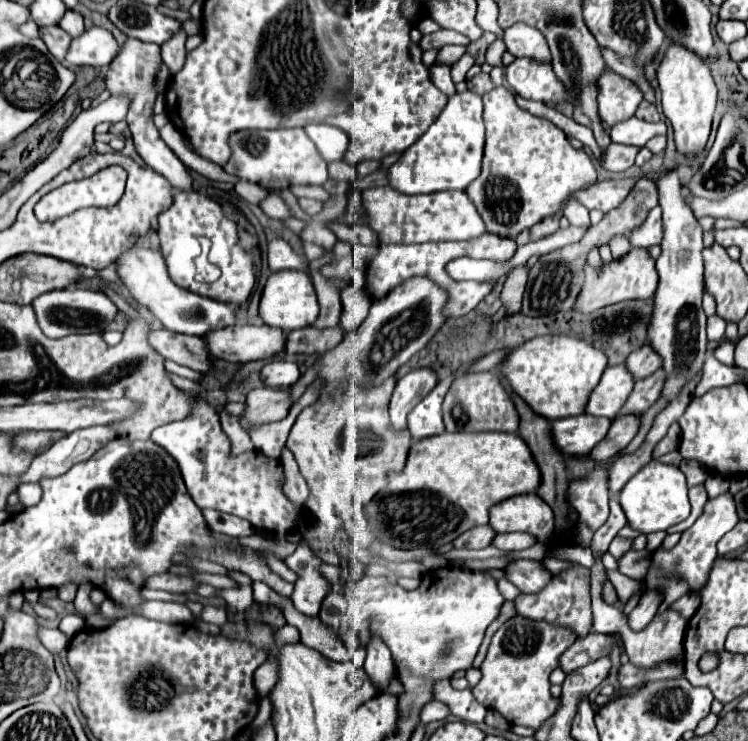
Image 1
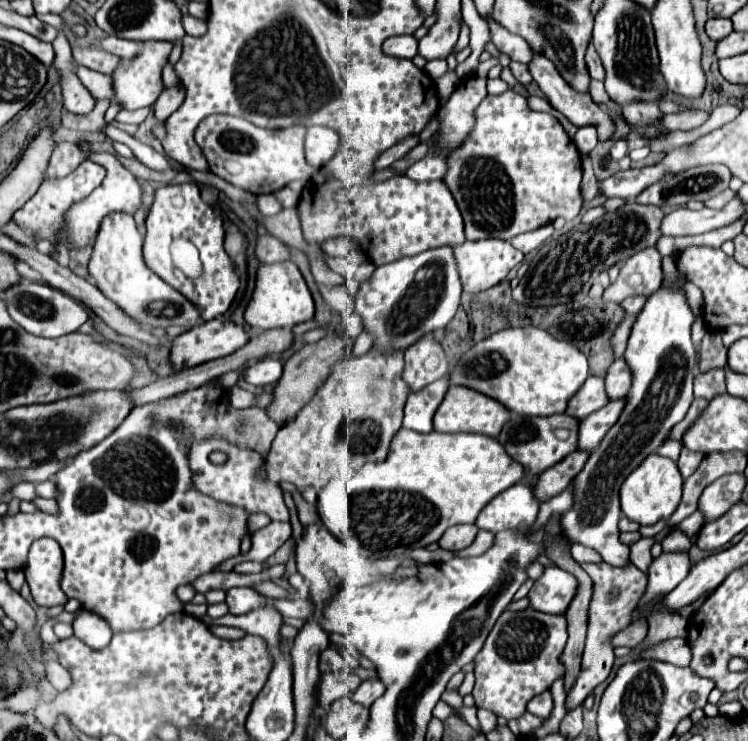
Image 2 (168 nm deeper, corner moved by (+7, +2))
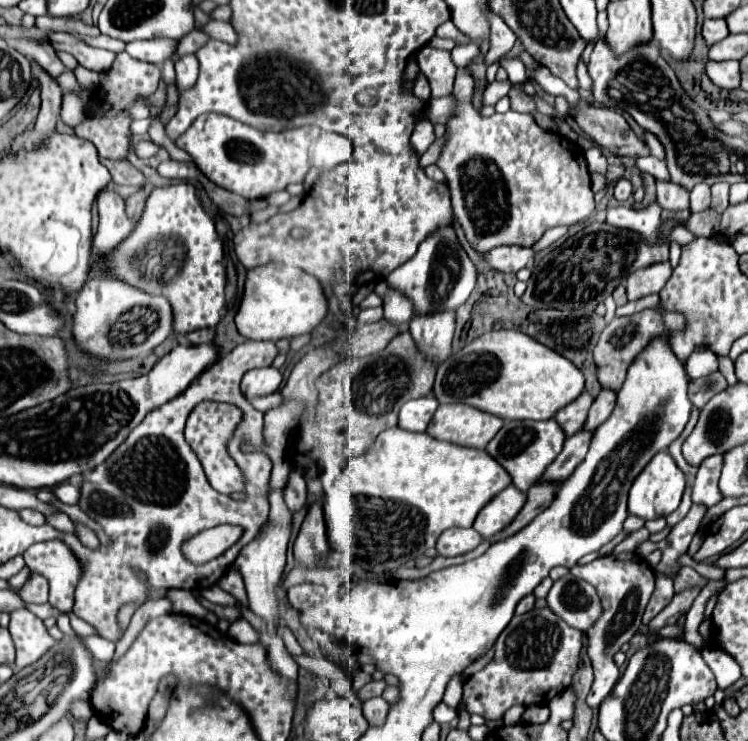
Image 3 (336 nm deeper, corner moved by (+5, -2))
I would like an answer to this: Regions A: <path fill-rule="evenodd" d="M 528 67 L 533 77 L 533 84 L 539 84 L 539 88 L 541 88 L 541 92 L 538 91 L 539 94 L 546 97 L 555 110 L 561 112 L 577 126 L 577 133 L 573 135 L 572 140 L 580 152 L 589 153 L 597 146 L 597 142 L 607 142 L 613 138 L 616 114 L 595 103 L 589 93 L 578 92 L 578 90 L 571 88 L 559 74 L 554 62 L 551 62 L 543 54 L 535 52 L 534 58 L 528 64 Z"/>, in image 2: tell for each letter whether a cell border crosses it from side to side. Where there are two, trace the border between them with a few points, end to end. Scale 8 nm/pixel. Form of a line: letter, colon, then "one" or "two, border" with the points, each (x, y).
A: two, border (577, 129), (581, 126), (591, 125), (596, 132), (598, 141)

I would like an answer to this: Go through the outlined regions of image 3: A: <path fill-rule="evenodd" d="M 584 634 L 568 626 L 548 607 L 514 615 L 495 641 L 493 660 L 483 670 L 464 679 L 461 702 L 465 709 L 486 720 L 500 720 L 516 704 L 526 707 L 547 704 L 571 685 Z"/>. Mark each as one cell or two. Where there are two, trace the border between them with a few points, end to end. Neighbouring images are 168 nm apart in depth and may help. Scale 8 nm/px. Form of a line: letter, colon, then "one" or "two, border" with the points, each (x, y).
A: one

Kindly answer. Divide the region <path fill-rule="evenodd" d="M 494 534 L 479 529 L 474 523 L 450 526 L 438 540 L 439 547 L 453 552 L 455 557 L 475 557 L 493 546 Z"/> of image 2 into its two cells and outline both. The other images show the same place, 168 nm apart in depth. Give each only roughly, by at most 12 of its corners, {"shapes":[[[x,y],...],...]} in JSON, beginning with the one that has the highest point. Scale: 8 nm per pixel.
{"shapes":[[[474,523],[450,526],[438,540],[450,552],[464,550],[475,541]],[[479,529],[475,541],[464,550],[459,558],[480,556],[493,546],[492,532]]]}

